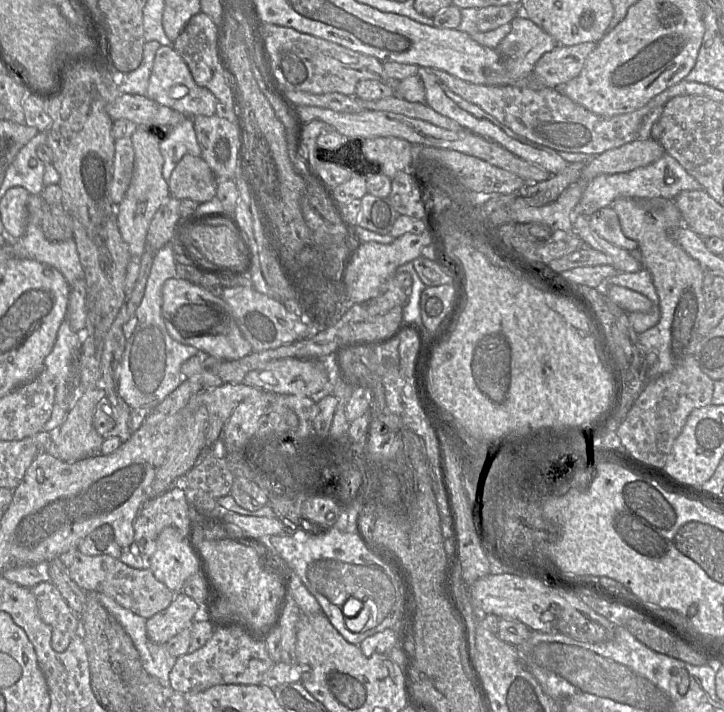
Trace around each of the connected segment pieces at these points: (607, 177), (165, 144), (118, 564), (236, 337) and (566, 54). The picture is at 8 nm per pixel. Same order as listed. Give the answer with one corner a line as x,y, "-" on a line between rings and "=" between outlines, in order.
665,152
660,159
645,167
636,168
625,173
600,174
590,180
579,203
574,208
574,218
578,215
589,217
599,209
610,206
618,198
636,200
664,198
674,200
682,191
702,189
702,185
675,158
=
185,118
159,144
164,163
162,176
168,181
173,169
185,154
201,157
201,149
196,139
192,118
=
78,548
69,550
60,556
70,578
84,591
103,593
113,598
120,606
146,619
165,610
173,601
175,593
158,581
149,568
134,569
110,555
89,556
82,554
=
180,278
167,279
162,287
161,314
169,335
181,344
195,347
224,361
242,359
253,352
225,301
199,284
=
595,42
573,46
558,45
537,61
532,72
533,79
543,87
560,89
580,74
585,60
596,46

